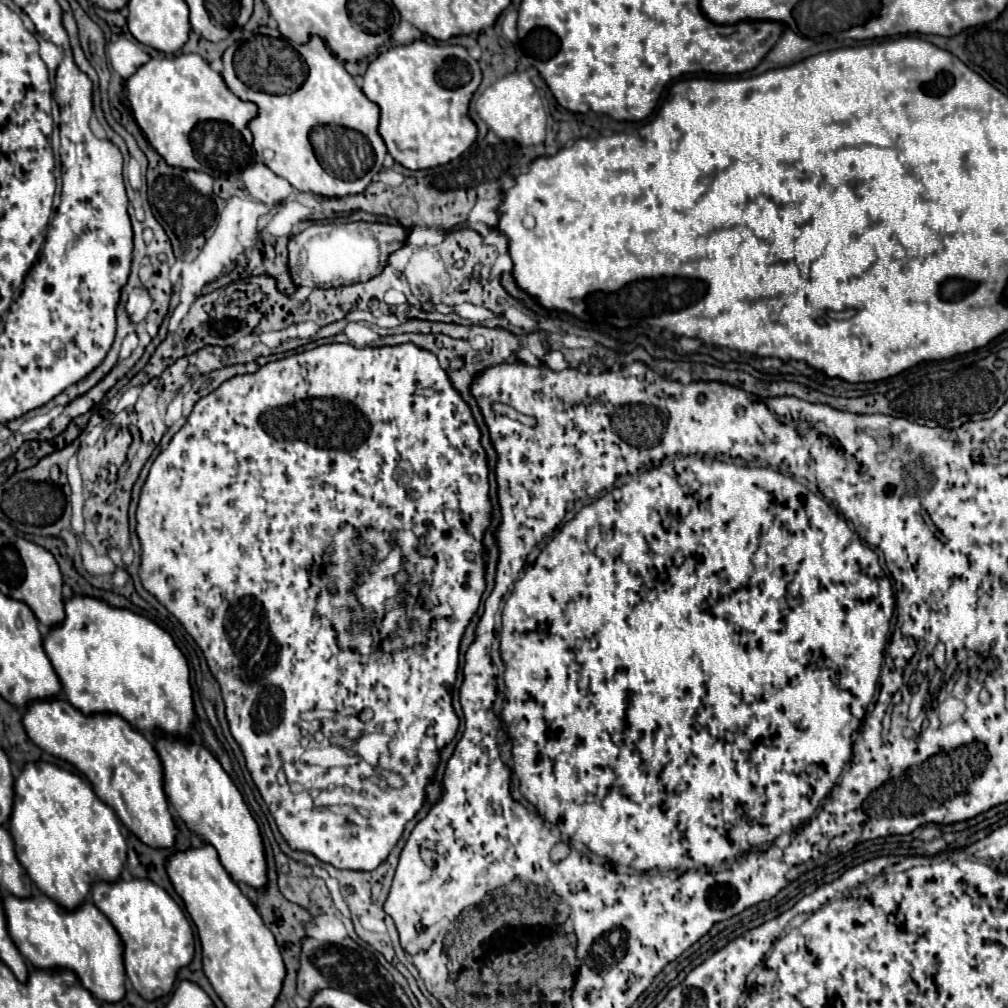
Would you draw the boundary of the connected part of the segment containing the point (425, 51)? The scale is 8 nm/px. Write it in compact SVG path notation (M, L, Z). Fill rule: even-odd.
M416 40L412 44L394 46L378 54L376 60L368 64L368 70L362 76L364 96L380 106L378 132L388 148L388 154L408 170L424 170L446 164L458 158L476 140L476 126L468 118L468 102L482 81L482 72L478 62L474 60L472 80L468 82L470 76L466 74L466 68L458 58L470 58L466 48L452 44L426 44L424 40ZM436 78L444 88L456 90L440 88Z

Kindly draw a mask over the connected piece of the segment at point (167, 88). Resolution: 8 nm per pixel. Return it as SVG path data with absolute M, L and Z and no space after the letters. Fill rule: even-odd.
M176 54L176 56L156 56L142 64L128 80L126 80L126 98L132 108L132 116L152 148L166 160L168 166L176 168L192 168L202 170L214 178L226 178L232 174L240 174L244 168L256 162L256 152L252 148L252 134L248 130L248 122L256 116L256 104L244 102L234 96L222 76L214 72L208 62L204 62L198 54Z

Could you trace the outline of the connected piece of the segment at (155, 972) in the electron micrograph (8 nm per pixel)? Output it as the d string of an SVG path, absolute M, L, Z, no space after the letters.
M146 878L104 882L90 888L92 902L112 922L124 944L124 968L134 990L144 1000L156 1000L172 990L176 972L194 956L194 936L190 922L172 896Z

